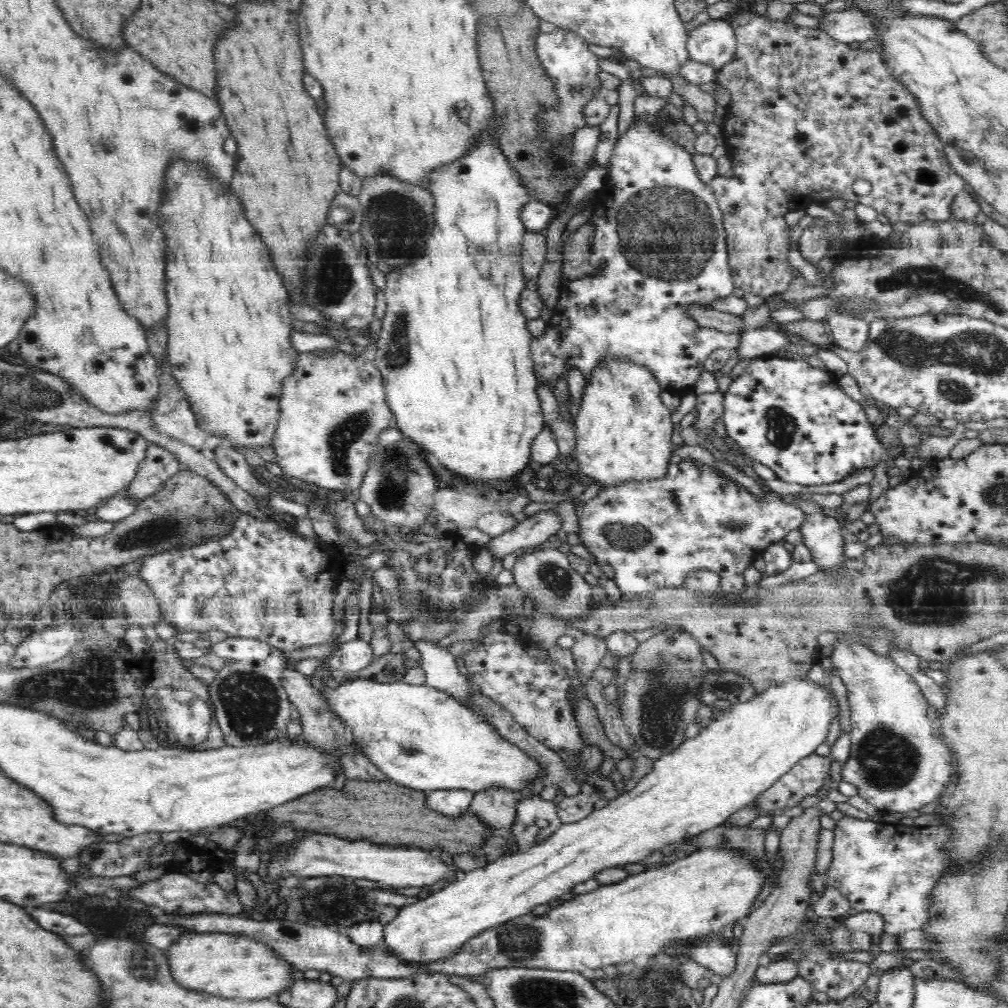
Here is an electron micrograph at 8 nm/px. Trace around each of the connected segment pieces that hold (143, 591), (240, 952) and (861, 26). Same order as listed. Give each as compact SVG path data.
M127 576L117 582L118 599L127 616L138 626L151 630L161 621L162 613L152 589L139 576Z
M186 933L170 948L168 958L173 978L188 990L204 991L228 999L260 1001L274 999L292 984L292 966L276 958L273 948L256 939L222 933Z
M832 11L820 17L820 28L835 41L846 43L866 42L875 36L875 24L871 16L862 12Z

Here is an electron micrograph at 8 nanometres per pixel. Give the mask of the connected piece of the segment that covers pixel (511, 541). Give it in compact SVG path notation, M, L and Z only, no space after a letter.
M540 511L535 515L526 517L512 530L492 537L484 546L489 548L493 558L504 558L518 548L539 546L548 540L551 534L561 531L560 517L551 511Z

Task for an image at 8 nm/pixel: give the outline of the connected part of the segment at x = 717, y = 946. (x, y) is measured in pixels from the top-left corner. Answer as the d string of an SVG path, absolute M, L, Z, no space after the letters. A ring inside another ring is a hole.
M715 936L680 941L667 947L667 957L679 961L692 960L720 974L723 978L730 976L736 968L737 950Z

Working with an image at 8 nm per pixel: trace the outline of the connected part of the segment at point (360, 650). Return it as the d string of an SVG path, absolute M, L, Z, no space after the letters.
M356 638L341 643L338 648L332 651L327 664L333 669L342 670L350 678L353 678L356 672L370 666L374 659L375 655L372 653L370 643Z

